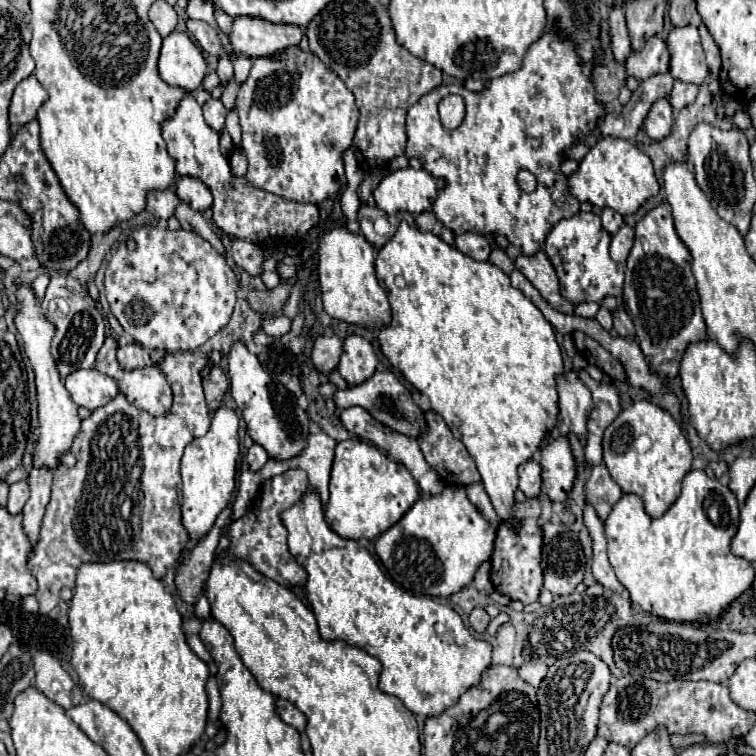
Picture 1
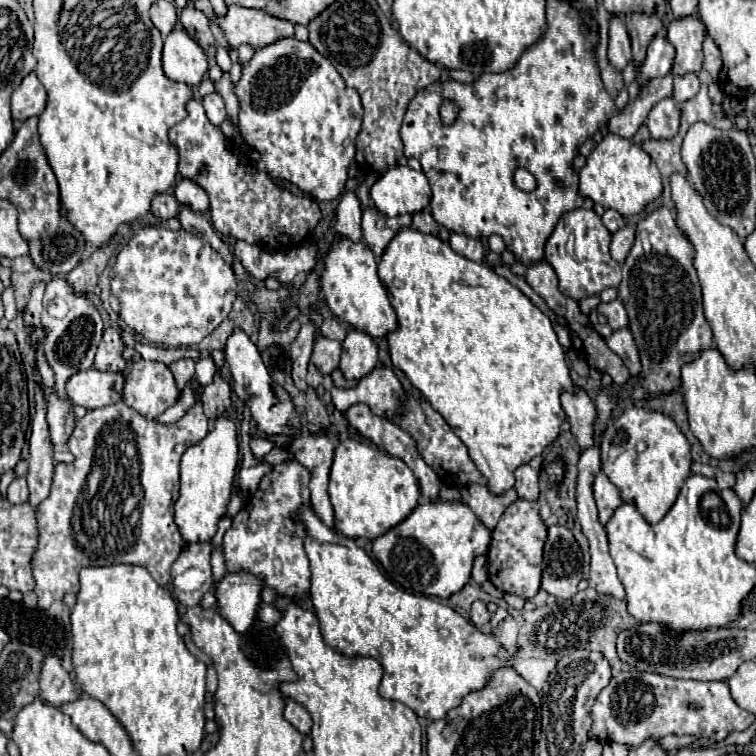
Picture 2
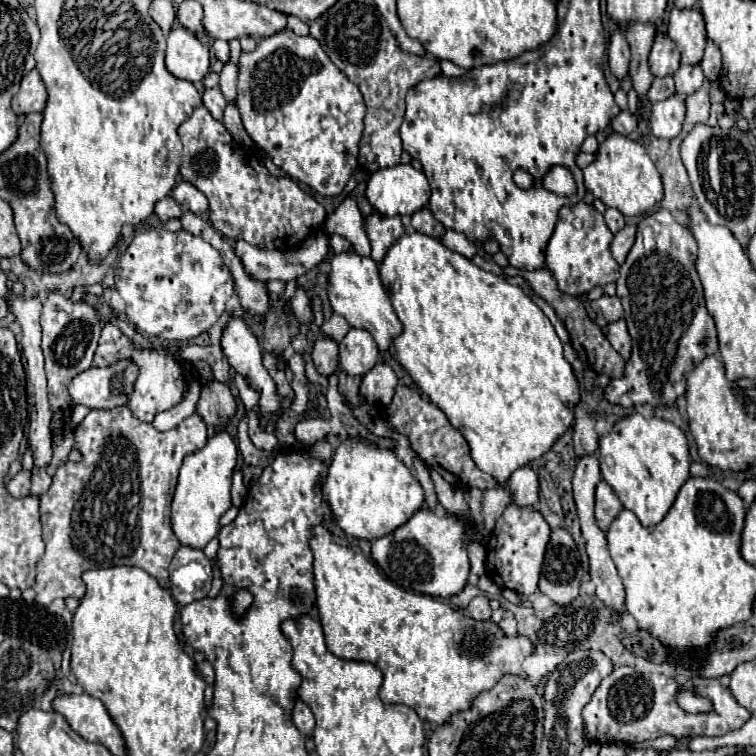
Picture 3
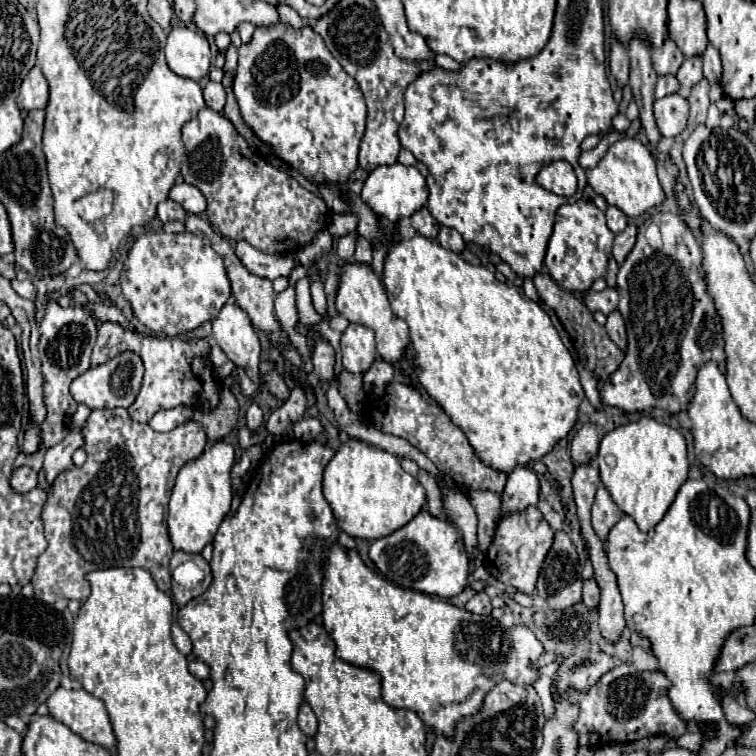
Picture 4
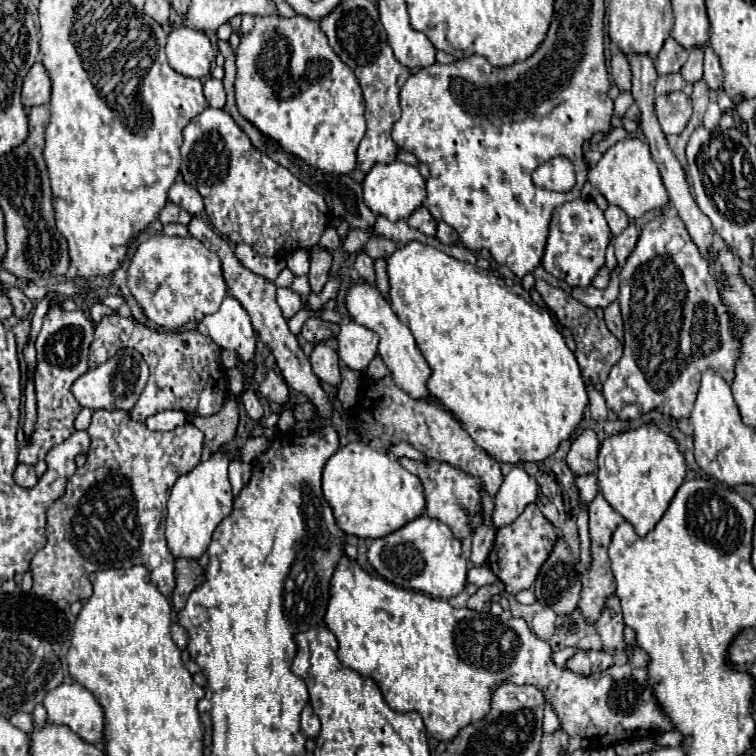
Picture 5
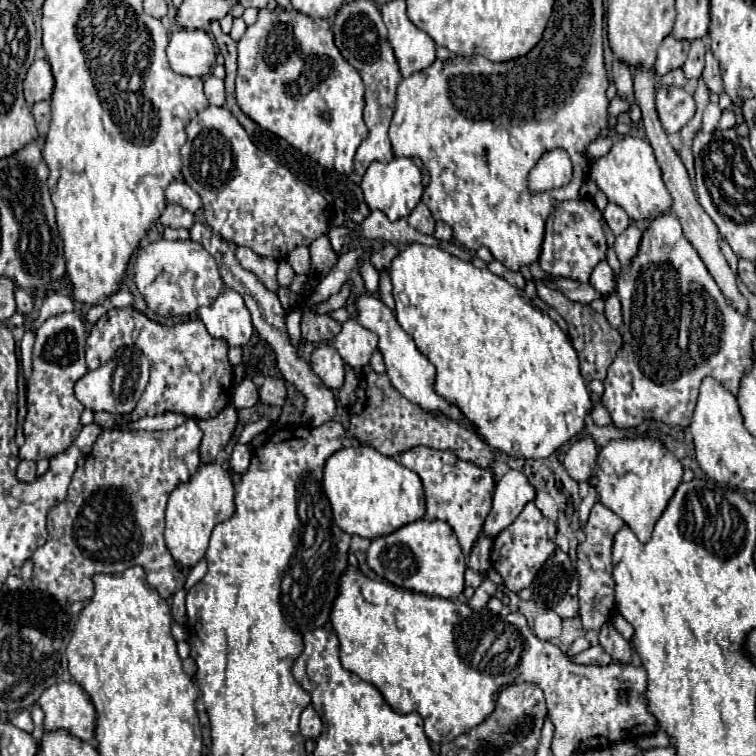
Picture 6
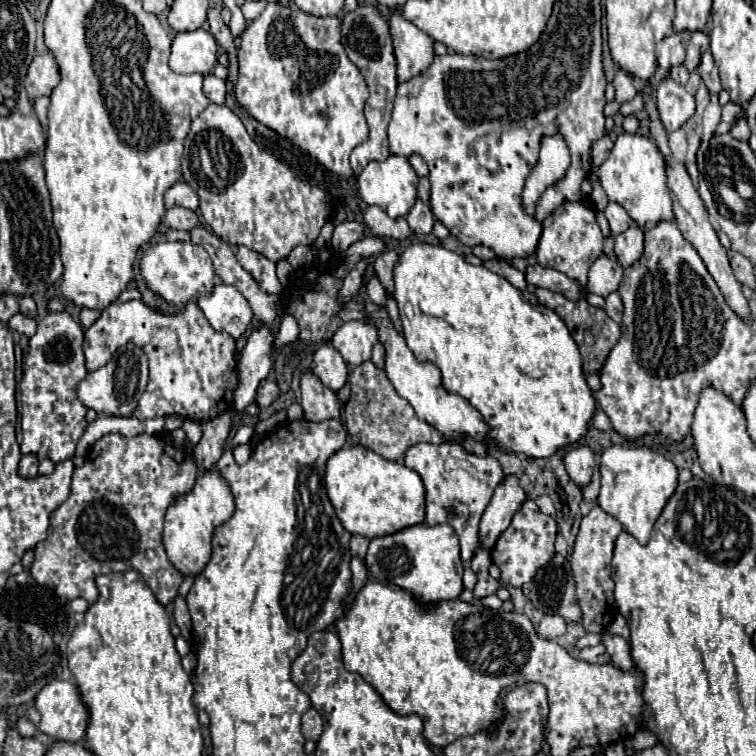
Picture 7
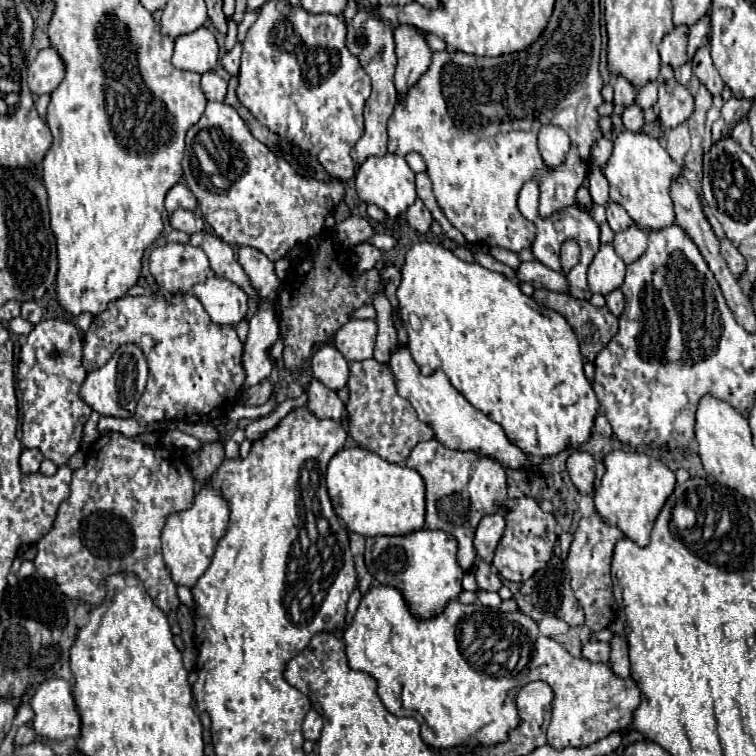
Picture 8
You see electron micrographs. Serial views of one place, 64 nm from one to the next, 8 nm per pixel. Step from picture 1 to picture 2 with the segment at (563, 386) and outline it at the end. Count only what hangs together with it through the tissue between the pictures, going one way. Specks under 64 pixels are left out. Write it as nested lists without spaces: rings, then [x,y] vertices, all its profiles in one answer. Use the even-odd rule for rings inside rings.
[[[578,390],[574,394],[562,394],[562,408],[568,416],[570,432],[574,434],[580,450],[586,450],[594,446],[594,420],[596,420],[596,408],[588,394],[584,390]]]

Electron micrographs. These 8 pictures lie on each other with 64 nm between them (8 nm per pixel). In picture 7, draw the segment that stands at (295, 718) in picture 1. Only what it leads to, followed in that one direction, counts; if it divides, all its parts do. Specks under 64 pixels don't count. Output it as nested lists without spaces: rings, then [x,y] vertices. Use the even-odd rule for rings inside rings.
[[[310,708],[310,710],[302,716],[302,734],[304,734],[304,738],[316,742],[316,740],[320,738],[320,734],[322,734],[322,728],[324,728],[322,724],[324,724],[324,722],[322,722],[322,716],[320,716],[314,708]]]

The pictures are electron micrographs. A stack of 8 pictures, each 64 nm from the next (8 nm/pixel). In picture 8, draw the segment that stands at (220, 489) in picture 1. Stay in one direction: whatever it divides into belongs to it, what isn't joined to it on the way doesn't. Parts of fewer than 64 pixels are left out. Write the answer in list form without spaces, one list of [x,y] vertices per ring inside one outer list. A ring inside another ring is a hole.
[[[206,484],[194,496],[194,506],[190,510],[176,512],[168,518],[162,530],[162,554],[174,584],[192,588],[198,582],[198,578],[206,572],[206,568],[212,562],[218,540],[226,534],[228,518],[230,518],[228,504],[212,484]]]

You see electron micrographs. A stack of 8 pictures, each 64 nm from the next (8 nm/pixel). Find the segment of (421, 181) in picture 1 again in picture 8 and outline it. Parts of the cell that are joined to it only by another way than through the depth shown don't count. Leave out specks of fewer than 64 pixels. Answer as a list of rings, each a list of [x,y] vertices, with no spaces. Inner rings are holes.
[[[384,154],[384,156],[370,156],[366,158],[358,172],[356,172],[356,192],[366,204],[376,204],[382,208],[390,218],[396,218],[406,212],[410,204],[416,200],[416,186],[414,186],[414,172],[406,164],[402,156]]]

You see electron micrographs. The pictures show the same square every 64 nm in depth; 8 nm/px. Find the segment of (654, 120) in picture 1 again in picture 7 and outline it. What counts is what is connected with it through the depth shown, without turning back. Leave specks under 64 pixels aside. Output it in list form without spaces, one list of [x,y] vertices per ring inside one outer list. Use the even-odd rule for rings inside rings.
[[[662,80],[656,88],[656,106],[666,132],[678,130],[696,110],[694,96],[674,80]]]

